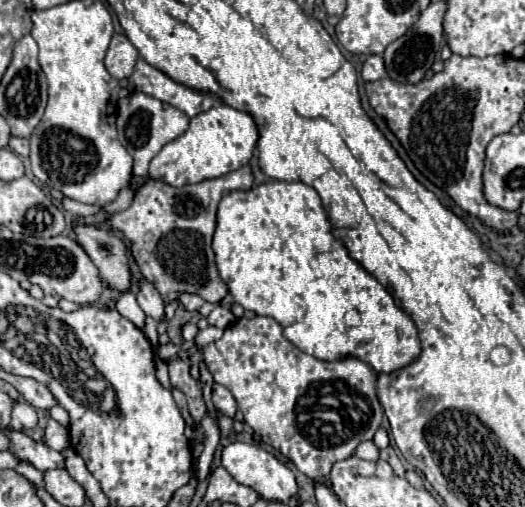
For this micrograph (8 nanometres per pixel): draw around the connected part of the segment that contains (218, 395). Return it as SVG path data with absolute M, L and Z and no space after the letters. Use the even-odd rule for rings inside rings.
M215 383L213 385L213 405L217 411L221 411L223 415L229 415L229 417L235 417L235 411L237 411L237 405L235 405L235 399L231 395L231 391L227 391L227 387Z

